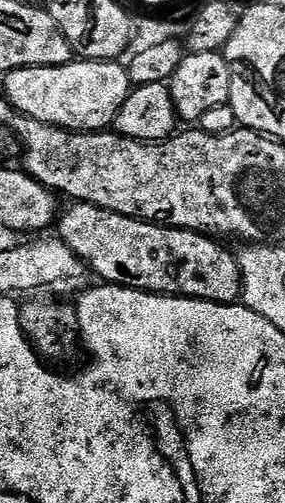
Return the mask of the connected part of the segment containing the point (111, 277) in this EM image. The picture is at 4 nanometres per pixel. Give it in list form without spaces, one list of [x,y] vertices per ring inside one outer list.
[[[74,203],[71,206],[57,222],[57,236],[86,264],[87,270],[103,282],[168,297],[193,297],[195,301],[211,301],[217,305],[233,305],[241,298],[242,268],[238,266],[238,258],[215,238],[190,229],[172,229],[149,221],[138,221],[134,217],[110,213],[107,209],[97,209],[95,205]]]

